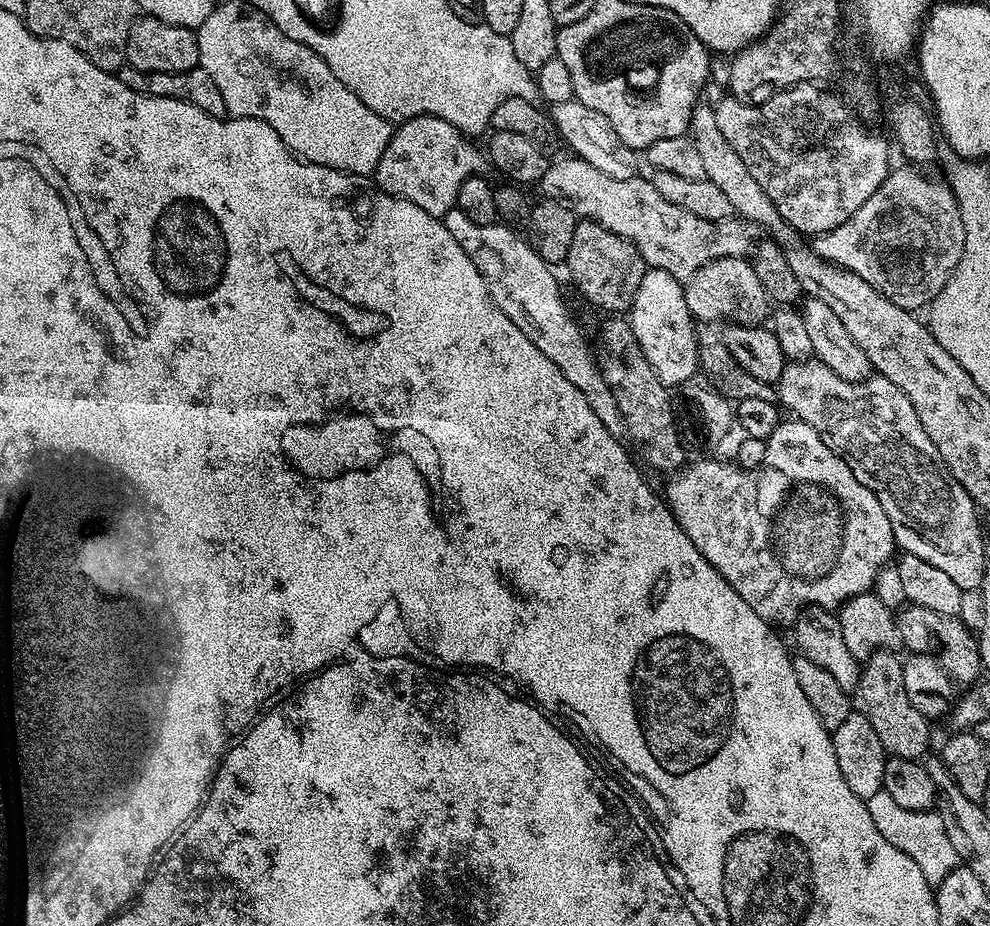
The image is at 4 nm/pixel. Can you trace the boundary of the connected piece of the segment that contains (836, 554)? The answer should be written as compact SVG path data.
M795 418L785 419L776 427L774 434L768 436L767 441L766 458L760 463L759 468L742 468L735 463L715 458L696 460L693 464L691 461L687 467L671 477L673 480L668 484L666 503L686 538L690 538L690 542L694 542L694 546L700 551L700 556L706 558L706 562L710 562L710 566L714 566L714 570L718 570L722 578L726 578L726 582L743 598L746 606L750 606L754 614L758 614L769 624L781 626L780 624L787 625L795 621L797 612L805 606L836 610L848 601L849 596L869 591L875 585L878 573L891 561L888 559L891 558L892 551L894 553L897 551L898 545L892 533L890 518L886 518L886 510L882 510L882 502L878 502L878 498L871 490L862 486L858 478L854 478L850 466L846 466L844 459L834 454L834 450L830 450L830 446L822 442L822 438L809 424Z

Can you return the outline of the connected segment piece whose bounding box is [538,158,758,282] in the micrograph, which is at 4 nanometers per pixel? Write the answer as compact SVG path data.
M579 158L569 159L560 160L557 164L556 161L549 163L546 174L542 174L538 185L538 191L541 192L539 195L544 198L557 196L576 213L577 217L594 220L606 226L606 230L626 238L636 247L638 254L642 254L648 268L661 268L666 270L666 274L674 274L674 278L687 282L698 269L718 258L747 257L757 243L758 229L755 224L750 224L747 220L698 218L698 214L690 214L690 210L682 210L682 206L674 206L674 202L666 202L666 198L662 198L662 194L658 194L658 190L652 185L651 179L644 177L643 180L643 175L638 174L634 178L619 180L619 178L610 178L610 174L602 174L602 170L590 166L589 162Z

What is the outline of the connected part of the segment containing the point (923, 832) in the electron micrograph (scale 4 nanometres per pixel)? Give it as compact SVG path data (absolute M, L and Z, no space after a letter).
M881 790L874 794L866 802L870 818L874 821L874 826L882 833L882 838L886 839L890 845L902 850L918 865L918 870L922 871L928 885L935 888L946 878L947 874L959 867L957 850L951 845L950 838L947 837L946 826L942 823L942 818L937 811L912 811L903 809L898 802Z

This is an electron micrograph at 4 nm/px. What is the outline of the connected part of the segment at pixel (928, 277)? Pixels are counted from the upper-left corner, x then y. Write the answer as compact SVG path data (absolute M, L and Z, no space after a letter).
M916 166L903 167L893 167L882 186L878 186L842 226L815 237L814 251L836 267L853 272L862 282L870 282L870 286L874 286L878 294L886 294L894 306L920 310L931 304L942 286L946 286L950 274L954 274L958 258L962 258L962 246L966 246L966 226L962 226L962 210L952 189L943 179L931 180Z

